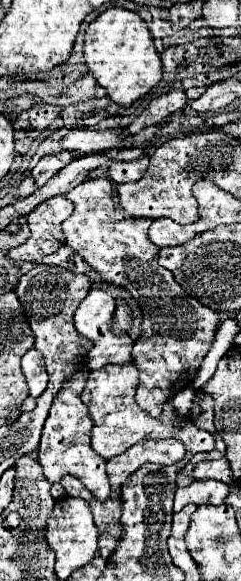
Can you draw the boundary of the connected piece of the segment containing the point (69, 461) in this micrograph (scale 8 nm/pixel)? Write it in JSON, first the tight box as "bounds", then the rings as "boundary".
{"bounds":[39,367,109,501],"boundary":[[[79,367],[69,379],[65,379],[65,387],[57,393],[53,399],[49,417],[43,427],[41,443],[39,443],[39,463],[43,465],[43,473],[51,483],[57,483],[65,473],[77,475],[81,483],[95,495],[97,501],[105,501],[109,497],[109,479],[105,473],[105,459],[99,457],[91,445],[89,445],[89,433],[91,433],[91,417],[87,413],[87,407],[81,401],[81,391],[85,385],[89,371],[87,367]]]}

